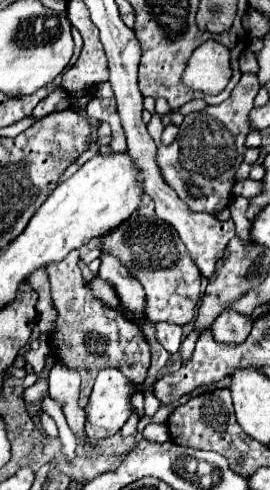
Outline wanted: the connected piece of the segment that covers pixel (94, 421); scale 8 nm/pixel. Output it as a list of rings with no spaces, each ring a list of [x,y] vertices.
[[[102,369],[86,407],[86,435],[94,441],[118,433],[134,413],[132,397],[140,393],[120,369]]]

